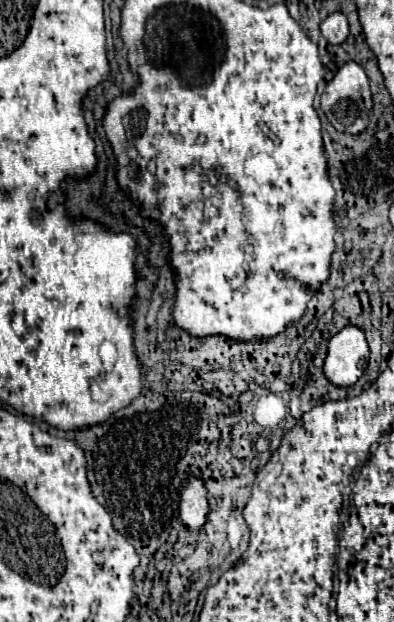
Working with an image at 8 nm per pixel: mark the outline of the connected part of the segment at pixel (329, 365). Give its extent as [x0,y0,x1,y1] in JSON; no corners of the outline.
[324,326,368,388]

